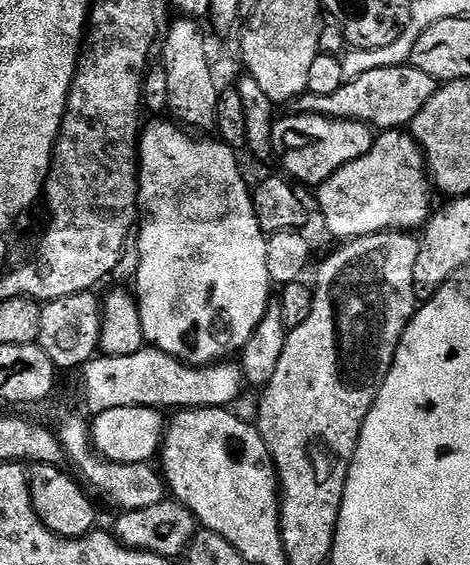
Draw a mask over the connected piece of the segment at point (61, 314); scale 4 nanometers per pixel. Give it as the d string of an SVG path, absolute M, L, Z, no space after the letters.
M90 290L71 294L67 298L55 298L43 307L43 319L37 343L51 358L58 370L77 368L89 363L98 355L101 347L101 306L102 301L96 291Z

